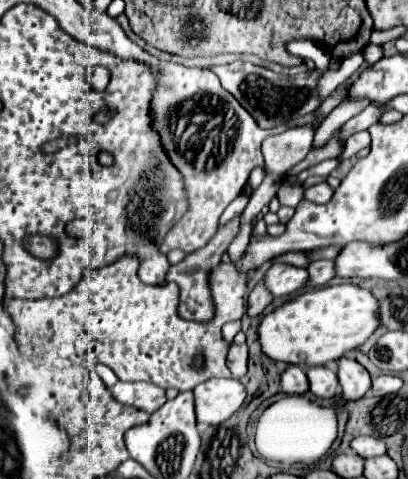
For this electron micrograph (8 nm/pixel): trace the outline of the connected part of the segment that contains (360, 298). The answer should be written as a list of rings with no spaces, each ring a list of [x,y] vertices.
[[[338,284],[316,288],[286,302],[264,316],[258,326],[262,352],[272,360],[298,366],[326,366],[340,360],[350,350],[362,346],[380,326],[378,298],[356,284]]]

